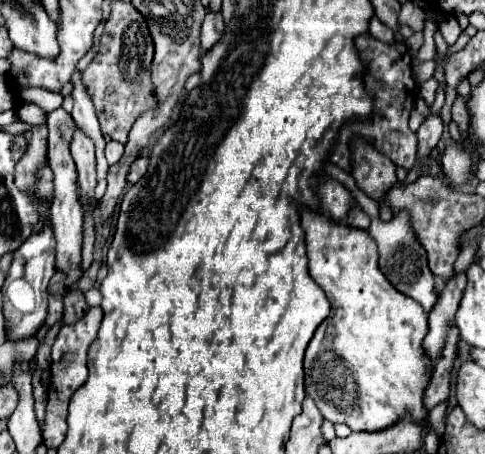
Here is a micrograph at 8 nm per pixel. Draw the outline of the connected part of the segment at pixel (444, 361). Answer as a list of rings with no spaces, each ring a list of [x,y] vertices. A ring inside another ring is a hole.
[[[452,324],[450,330],[448,330],[444,348],[440,350],[438,364],[434,364],[432,380],[430,380],[428,390],[426,390],[426,396],[424,396],[424,402],[426,402],[426,408],[428,410],[432,410],[442,400],[446,400],[448,394],[450,394],[452,366],[454,366],[454,360],[458,356],[458,342],[460,342],[460,334],[458,334],[458,328]]]

